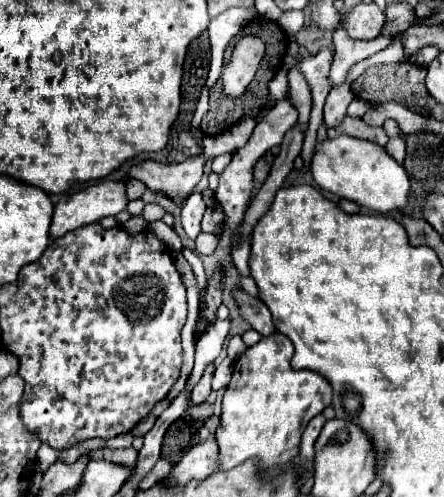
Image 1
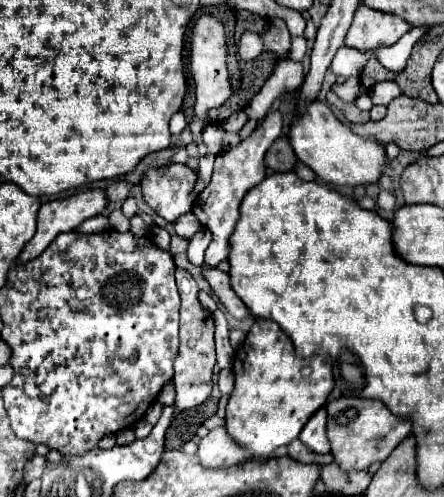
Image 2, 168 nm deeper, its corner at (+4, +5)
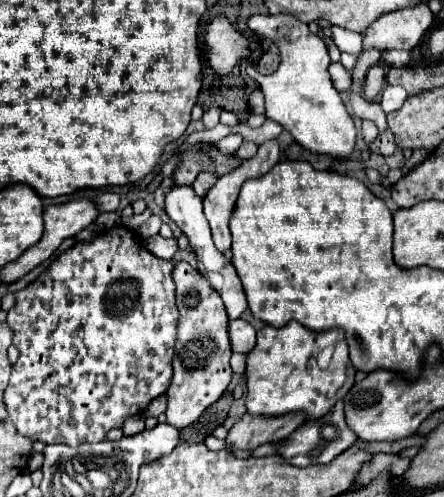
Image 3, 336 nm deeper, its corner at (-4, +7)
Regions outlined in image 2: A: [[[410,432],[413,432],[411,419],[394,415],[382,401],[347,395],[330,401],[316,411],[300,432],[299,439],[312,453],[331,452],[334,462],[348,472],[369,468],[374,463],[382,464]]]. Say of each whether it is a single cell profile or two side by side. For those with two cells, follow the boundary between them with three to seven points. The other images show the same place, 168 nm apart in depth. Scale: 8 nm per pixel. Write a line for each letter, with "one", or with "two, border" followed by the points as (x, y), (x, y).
A: two, border (325, 407), (326, 435), (331, 451)

